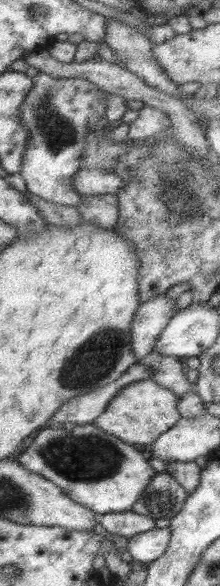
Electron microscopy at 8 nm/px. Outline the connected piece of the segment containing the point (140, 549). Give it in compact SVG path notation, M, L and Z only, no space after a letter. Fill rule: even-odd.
M151 528L149 531L136 533L127 538L124 556L128 560L139 561L148 565L155 561L167 547L169 541L169 528Z

